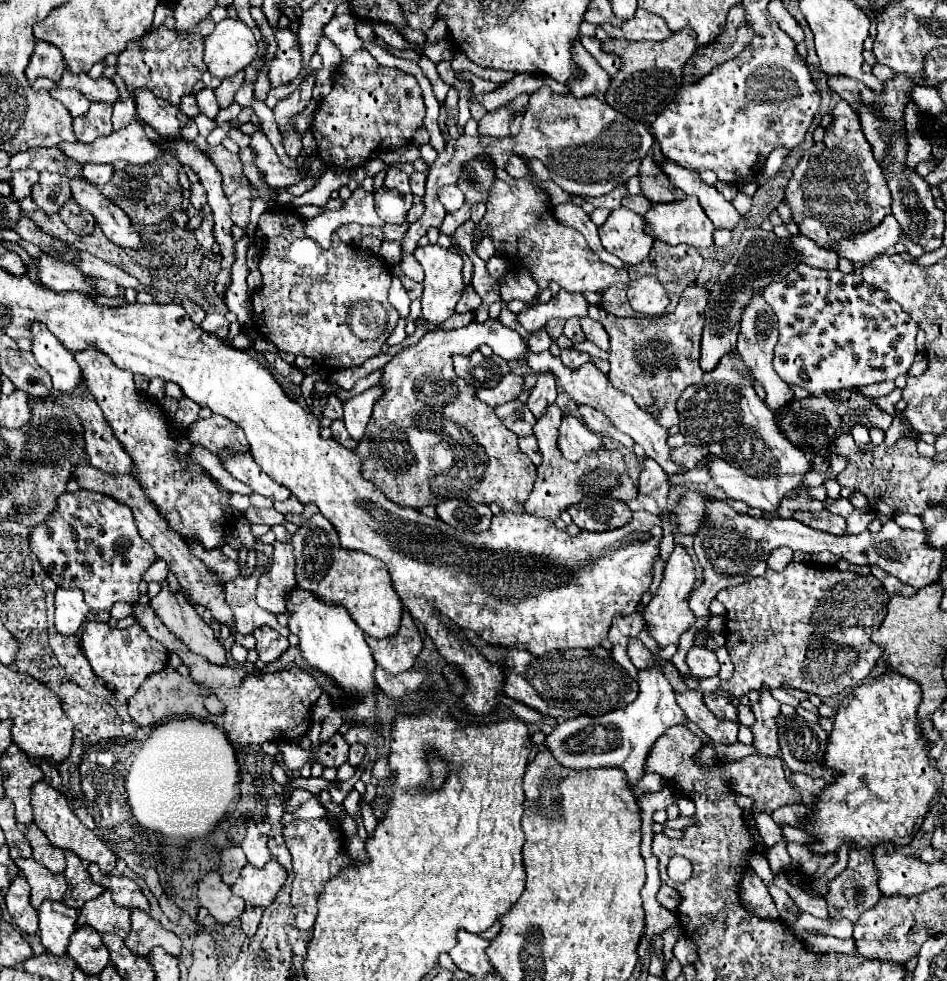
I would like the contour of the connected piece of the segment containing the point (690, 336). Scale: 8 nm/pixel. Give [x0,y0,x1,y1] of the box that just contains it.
[589,285,709,409]

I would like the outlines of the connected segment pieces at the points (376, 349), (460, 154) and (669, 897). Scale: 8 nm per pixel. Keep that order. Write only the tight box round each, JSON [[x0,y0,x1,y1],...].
[[253,207,399,369],[403,87,653,253],[657,885,679,911]]

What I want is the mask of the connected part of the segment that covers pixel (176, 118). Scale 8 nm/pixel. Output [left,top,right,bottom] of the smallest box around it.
[133,89,189,139]

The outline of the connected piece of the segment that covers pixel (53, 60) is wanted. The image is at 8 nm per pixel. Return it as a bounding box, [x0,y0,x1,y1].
[25,41,65,83]

